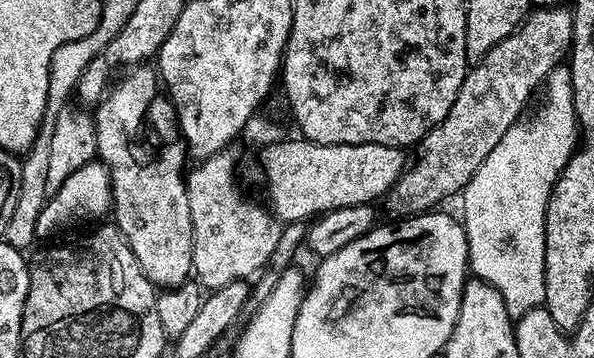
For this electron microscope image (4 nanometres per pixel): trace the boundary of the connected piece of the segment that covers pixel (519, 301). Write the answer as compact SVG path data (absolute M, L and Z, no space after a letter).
M567 66L549 74L543 92L544 101L537 106L536 113L525 115L502 134L502 142L486 154L486 162L478 166L462 193L462 223L468 239L471 275L494 286L514 318L526 314L526 310L541 307L548 193L578 147L572 79Z

